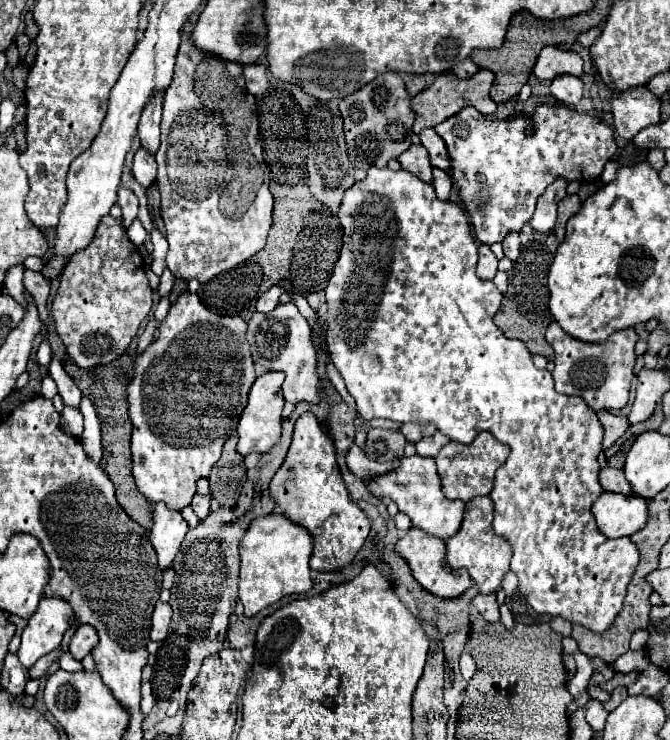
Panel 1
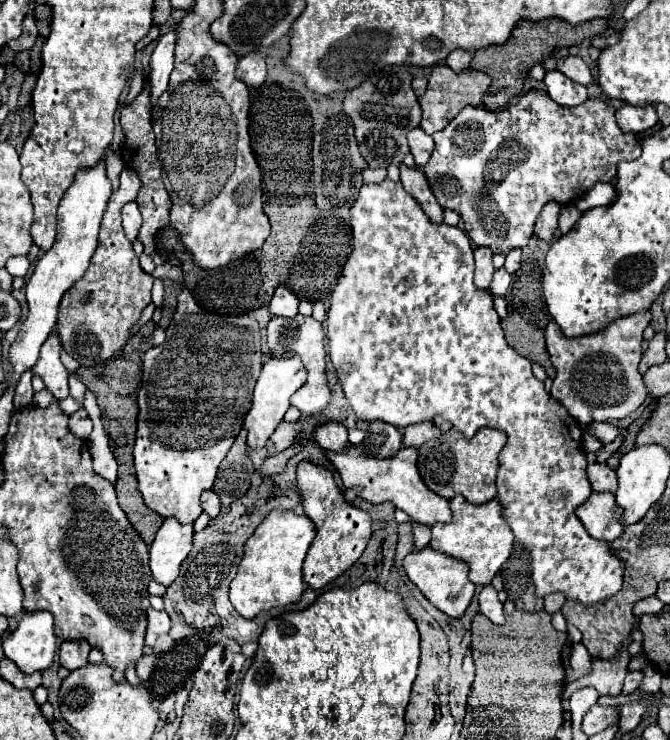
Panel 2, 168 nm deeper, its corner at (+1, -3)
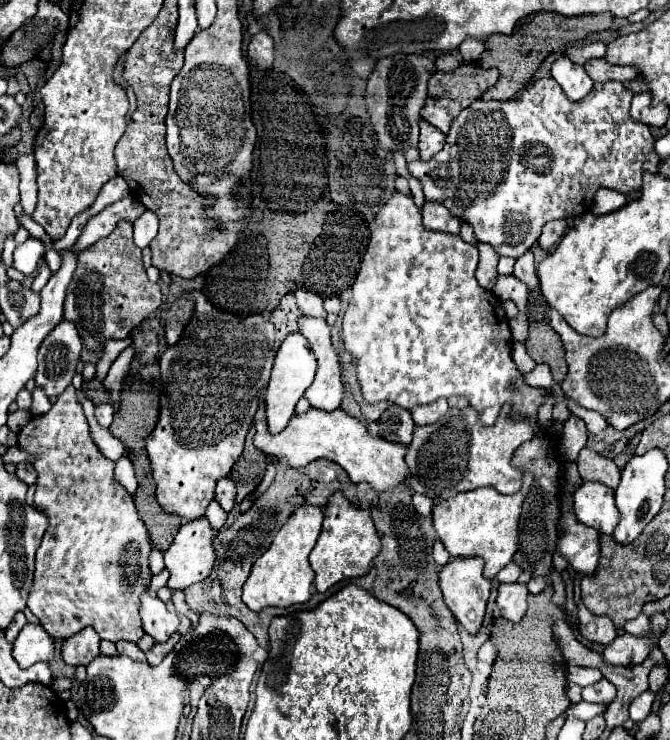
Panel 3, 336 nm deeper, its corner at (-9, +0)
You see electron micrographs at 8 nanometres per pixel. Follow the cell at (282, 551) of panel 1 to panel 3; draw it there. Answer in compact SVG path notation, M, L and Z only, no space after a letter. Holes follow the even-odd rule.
M303 504L283 524L271 548L263 556L259 556L259 560L253 564L251 576L243 586L243 602L253 612L261 612L267 606L287 608L293 604L309 602L313 592L313 570L309 564L309 552L313 550L321 534L321 522L323 522L323 510L319 506Z

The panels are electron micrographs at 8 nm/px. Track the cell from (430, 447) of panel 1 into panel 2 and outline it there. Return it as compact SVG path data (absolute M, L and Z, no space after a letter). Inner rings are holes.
M427 421L427 423L417 423L417 425L411 425L411 427L405 427L403 429L403 445L405 447L421 447L421 443L427 443L429 439L435 439L437 435L441 435L441 431L435 427L433 421Z

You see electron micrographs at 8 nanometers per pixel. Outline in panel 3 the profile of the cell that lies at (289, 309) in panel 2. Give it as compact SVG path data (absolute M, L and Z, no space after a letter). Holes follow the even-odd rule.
M297 290L295 292L295 300L299 310L305 316L313 316L313 318L325 318L327 312L323 308L323 298L315 292L307 292L307 290Z

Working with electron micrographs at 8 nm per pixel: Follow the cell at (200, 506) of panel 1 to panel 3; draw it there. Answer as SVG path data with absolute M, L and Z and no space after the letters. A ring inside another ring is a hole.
M229 478L219 480L219 484L217 484L217 488L215 488L215 500L221 504L221 508L223 508L225 512L231 512L231 508L235 506L235 496L237 496L235 484L233 484Z

